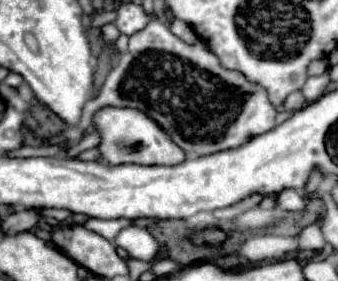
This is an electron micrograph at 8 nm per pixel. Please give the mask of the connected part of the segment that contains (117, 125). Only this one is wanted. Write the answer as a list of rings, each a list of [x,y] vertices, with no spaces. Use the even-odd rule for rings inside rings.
[[[102,108],[94,116],[94,124],[102,134],[98,150],[108,164],[164,164],[172,166],[184,160],[184,152],[164,134],[164,130],[152,122],[146,114],[132,108]]]

